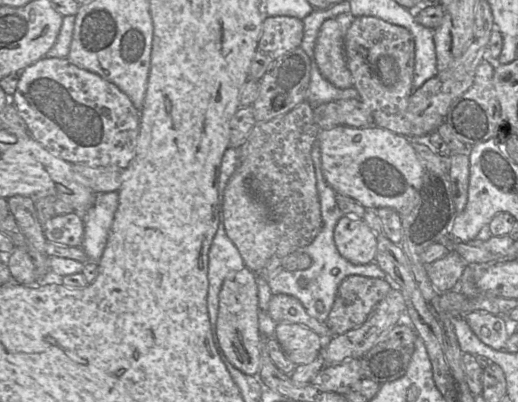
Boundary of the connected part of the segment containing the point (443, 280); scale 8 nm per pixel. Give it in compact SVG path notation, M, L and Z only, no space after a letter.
M451 250L444 258L428 265L427 271L435 289L444 293L457 289L467 265L460 254Z

